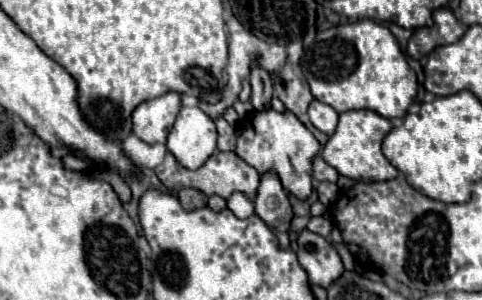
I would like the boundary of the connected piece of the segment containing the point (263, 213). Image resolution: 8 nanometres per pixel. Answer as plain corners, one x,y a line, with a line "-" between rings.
274,173
262,175
258,195
254,199
256,215
276,231
288,231
294,217
288,195
284,193
278,177

